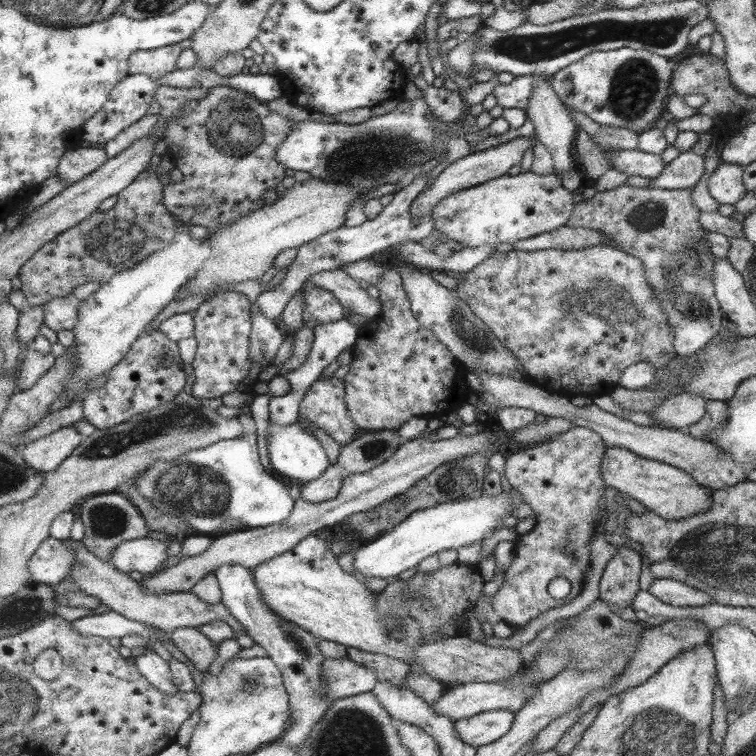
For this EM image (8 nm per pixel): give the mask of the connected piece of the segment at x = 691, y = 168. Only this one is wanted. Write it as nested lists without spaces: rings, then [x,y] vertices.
[[[692,149],[682,152],[666,165],[660,174],[650,178],[654,188],[686,189],[696,185],[705,171],[705,155],[698,155]]]

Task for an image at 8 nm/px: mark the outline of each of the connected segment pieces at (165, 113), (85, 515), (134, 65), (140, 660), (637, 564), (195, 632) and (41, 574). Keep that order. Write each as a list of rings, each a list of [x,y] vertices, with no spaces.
[[[160,86],[155,91],[154,99],[160,104],[160,116],[152,129],[152,136],[159,138],[165,133],[166,122],[172,114],[187,100],[202,99],[208,95],[209,88],[184,90],[173,86]]]
[[[108,493],[86,499],[76,509],[78,517],[85,526],[85,535],[81,542],[92,554],[98,555],[104,562],[111,562],[112,551],[124,541],[148,536],[150,528],[140,512],[127,500],[124,494]]]
[[[179,44],[154,49],[136,51],[131,55],[126,75],[146,74],[150,78],[160,78],[176,69],[176,60],[182,52]]]
[[[150,648],[133,658],[135,667],[139,673],[147,678],[153,687],[164,691],[166,694],[174,694],[177,688],[172,684],[171,674],[168,668],[168,659],[163,652],[152,651]]]
[[[616,547],[616,556],[606,565],[600,579],[599,599],[618,606],[630,608],[639,593],[642,554],[628,547]]]
[[[184,627],[169,633],[178,650],[194,664],[200,672],[207,674],[210,664],[216,660],[219,650],[203,631],[197,627]]]
[[[49,536],[30,558],[28,568],[33,584],[57,585],[69,576],[75,564],[76,549]]]

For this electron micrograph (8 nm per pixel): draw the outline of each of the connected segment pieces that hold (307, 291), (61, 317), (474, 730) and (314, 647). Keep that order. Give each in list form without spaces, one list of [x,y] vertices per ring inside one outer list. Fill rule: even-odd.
[[[304,283],[299,290],[304,300],[303,326],[315,330],[318,325],[336,322],[344,318],[345,308],[329,290],[314,283]]]
[[[73,294],[66,297],[54,298],[43,306],[45,332],[55,335],[61,330],[72,331],[77,319],[77,308],[83,300],[78,300]]]
[[[492,710],[455,721],[460,738],[476,748],[491,745],[510,732],[515,724],[515,711]]]
[[[225,564],[218,567],[214,573],[222,591],[221,603],[228,607],[236,620],[244,625],[246,634],[264,648],[267,657],[271,658],[282,671],[283,681],[290,695],[291,724],[284,729],[283,738],[278,740],[286,746],[299,749],[310,736],[316,722],[336,700],[327,696],[327,686],[323,682],[322,675],[322,664],[327,659],[320,652],[318,639],[302,626],[296,626],[295,622],[280,618],[267,602],[263,602],[262,591],[255,585],[254,571],[248,567]]]

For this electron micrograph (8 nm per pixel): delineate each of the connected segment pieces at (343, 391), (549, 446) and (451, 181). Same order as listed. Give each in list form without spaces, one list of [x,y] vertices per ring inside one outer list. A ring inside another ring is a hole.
[[[334,376],[323,381],[324,386],[322,384],[318,386],[318,381],[310,386],[299,416],[304,417],[304,420],[310,420],[316,428],[322,428],[341,447],[348,446],[350,442],[354,442],[360,436],[362,431],[356,427],[356,422],[351,418],[351,412],[348,411],[347,383],[342,379],[334,378]]]
[[[574,426],[554,440],[515,447],[506,452],[504,474],[508,486],[538,516],[534,528],[529,533],[517,535],[514,540],[514,558],[492,598],[498,616],[510,626],[520,628],[542,612],[568,604],[582,592],[590,566],[590,540],[599,526],[596,513],[605,494],[600,466],[608,449],[603,436],[587,427]],[[558,577],[572,583],[570,594],[562,600],[548,596],[548,583]]]
[[[520,136],[507,143],[473,152],[466,155],[466,157],[460,158],[460,160],[448,166],[438,175],[436,181],[434,181],[434,184],[429,189],[426,188],[415,197],[415,201],[412,203],[411,208],[411,221],[414,223],[414,221],[419,218],[421,220],[420,222],[422,222],[429,218],[432,210],[434,210],[434,206],[438,205],[443,198],[450,196],[450,194],[458,193],[459,190],[469,189],[474,185],[479,185],[502,177],[511,167],[521,163],[524,152],[530,150],[530,148],[533,148],[533,140],[530,136]]]

